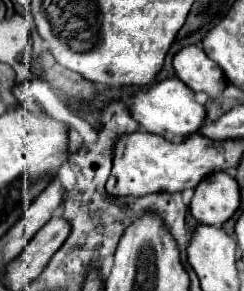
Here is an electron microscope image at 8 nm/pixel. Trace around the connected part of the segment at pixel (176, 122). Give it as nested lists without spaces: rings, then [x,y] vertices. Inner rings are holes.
[[[176,76],[164,78],[160,82],[150,84],[148,88],[138,90],[136,94],[132,94],[130,100],[132,100],[130,114],[140,124],[140,128],[146,132],[160,134],[172,142],[180,142],[184,136],[198,132],[206,120],[204,118],[204,106],[194,100],[194,92]]]

